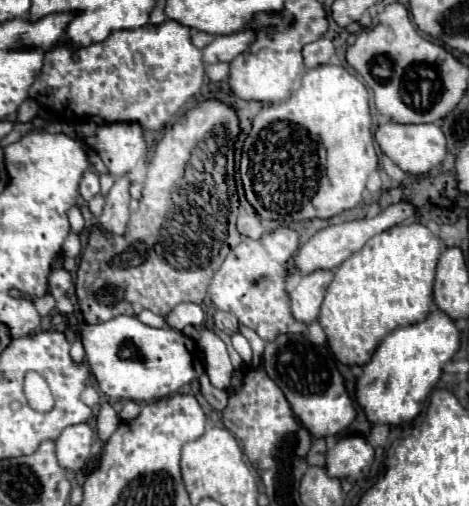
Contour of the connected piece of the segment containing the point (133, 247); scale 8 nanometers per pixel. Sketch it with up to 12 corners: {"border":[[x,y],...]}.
{"border":[[218,100],[156,144],[122,236],[90,232],[88,324],[202,304],[242,242]]}

